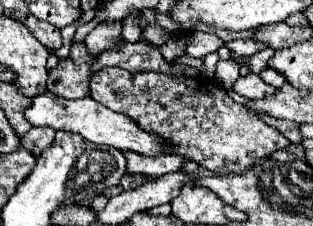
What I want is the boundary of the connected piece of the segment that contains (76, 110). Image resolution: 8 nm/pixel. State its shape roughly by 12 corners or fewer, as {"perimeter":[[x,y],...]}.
{"perimeter":[[40,94],[32,126],[158,156],[164,142],[90,96]]}

